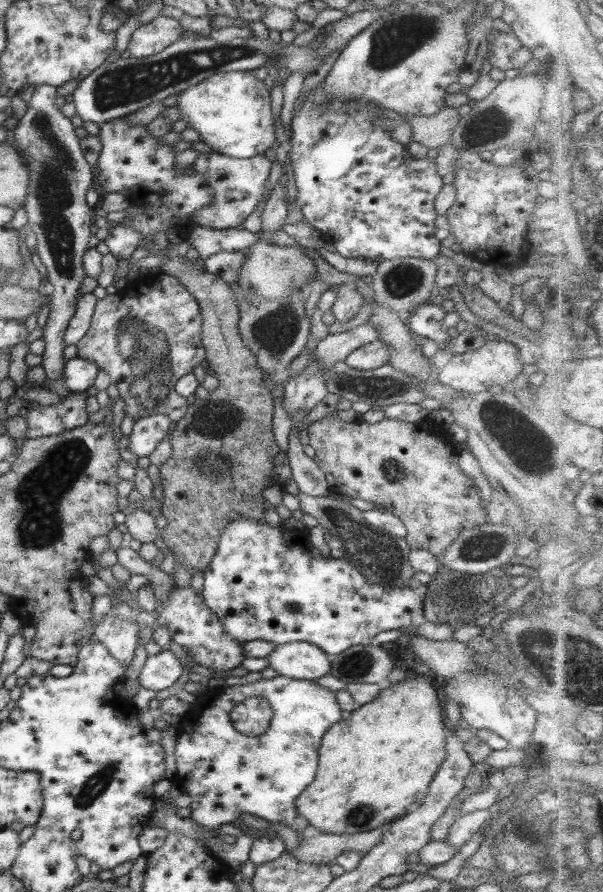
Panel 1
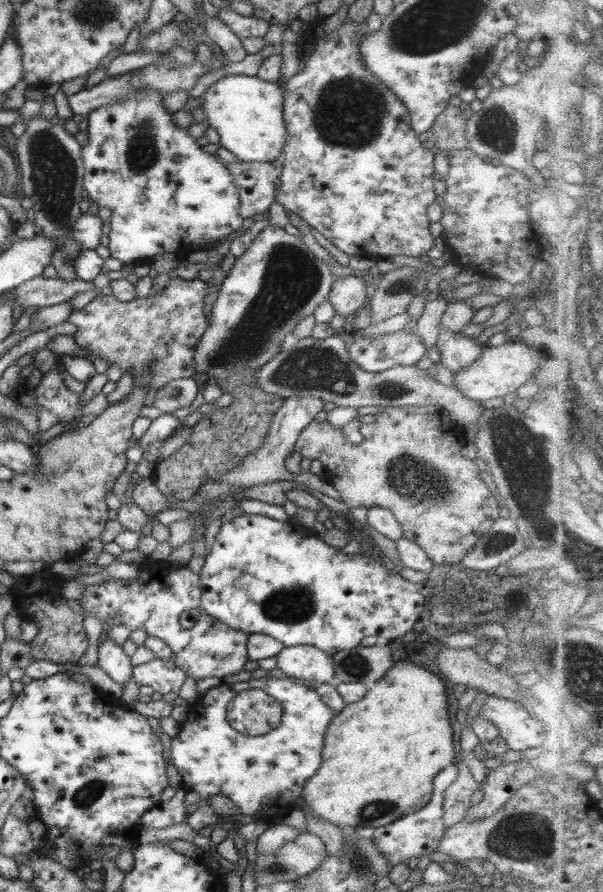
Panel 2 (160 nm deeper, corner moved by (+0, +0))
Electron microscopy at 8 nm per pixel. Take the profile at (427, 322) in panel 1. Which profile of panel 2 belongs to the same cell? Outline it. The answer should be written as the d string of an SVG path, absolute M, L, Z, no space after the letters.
M440 323L437 327L438 338L434 346L437 346L439 350L439 362L452 374L458 370L463 370L481 356L484 347L472 338L463 335L461 332L443 330Z

